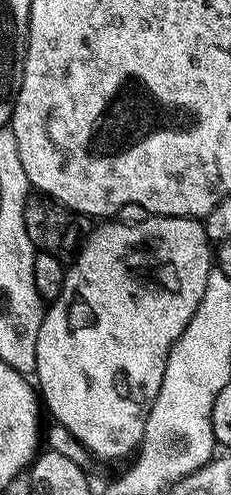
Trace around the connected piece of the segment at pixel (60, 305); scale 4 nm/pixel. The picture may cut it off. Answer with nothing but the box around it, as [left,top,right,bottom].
[35,216,214,459]

